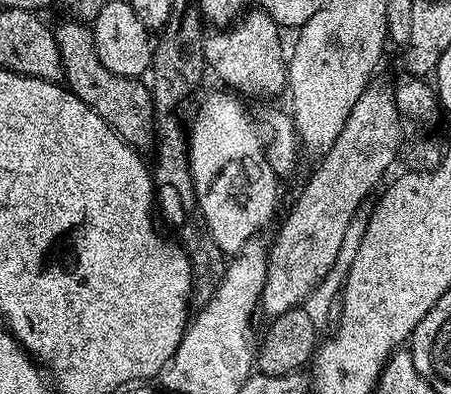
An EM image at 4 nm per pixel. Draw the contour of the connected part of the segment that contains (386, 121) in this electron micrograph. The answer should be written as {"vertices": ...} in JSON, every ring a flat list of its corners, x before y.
{"vertices":[[368,87,356,99,336,143,321,158,318,170,306,181,302,194,294,201,294,206,286,213,278,234,268,245,266,258,266,282,262,288,261,312,267,313,267,318,273,319,280,316,284,311,299,308,305,302,306,297,322,284,326,273,338,261,338,251,342,246,342,240,350,220,359,212,358,204,379,188,378,180,390,169,390,164,398,157,398,148,402,145,402,123,404,117,398,112,397,104,393,99,391,90,374,89]]}

